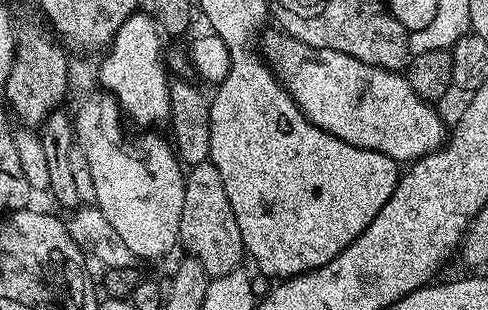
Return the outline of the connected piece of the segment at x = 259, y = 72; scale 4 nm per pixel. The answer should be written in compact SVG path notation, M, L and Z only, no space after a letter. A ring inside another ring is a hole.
M224 33L221 39L229 49L232 68L228 78L215 88L216 96L213 94L210 99L208 157L222 173L222 185L226 185L226 197L230 197L230 209L234 209L245 252L272 281L293 279L334 261L342 249L349 247L378 217L382 205L390 201L402 171L389 156L356 148L311 123L264 62L256 34L242 33L240 37ZM232 83L244 84L232 91Z

